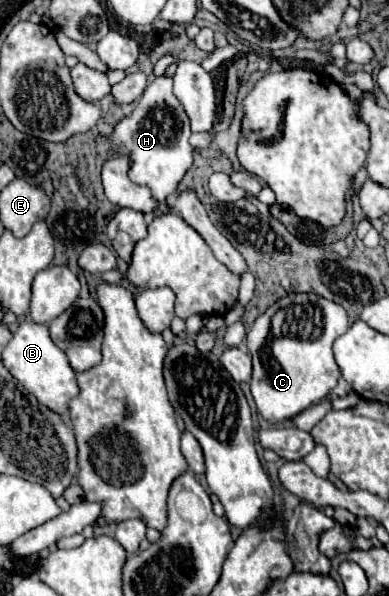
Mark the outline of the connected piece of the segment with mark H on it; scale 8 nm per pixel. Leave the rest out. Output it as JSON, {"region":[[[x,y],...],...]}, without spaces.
{"region":[[[161,74],[155,76],[141,94],[137,106],[129,116],[123,116],[109,134],[113,152],[129,156],[129,178],[135,184],[149,186],[157,200],[165,200],[175,194],[177,184],[193,164],[193,146],[189,144],[191,124],[183,104],[171,90],[173,76]]]}

